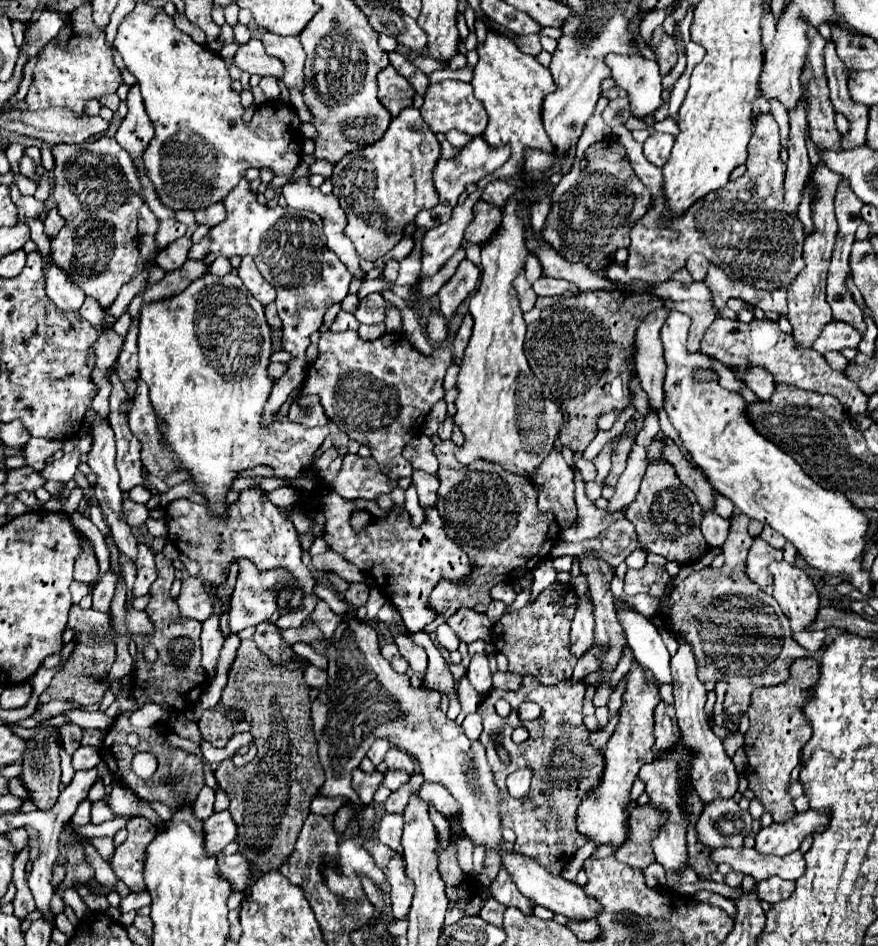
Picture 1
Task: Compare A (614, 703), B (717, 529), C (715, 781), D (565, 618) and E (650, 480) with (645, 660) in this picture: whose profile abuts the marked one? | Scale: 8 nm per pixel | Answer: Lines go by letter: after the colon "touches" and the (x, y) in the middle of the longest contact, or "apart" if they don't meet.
A: apart
B: apart
C: touches (670, 671)
D: apart
E: apart

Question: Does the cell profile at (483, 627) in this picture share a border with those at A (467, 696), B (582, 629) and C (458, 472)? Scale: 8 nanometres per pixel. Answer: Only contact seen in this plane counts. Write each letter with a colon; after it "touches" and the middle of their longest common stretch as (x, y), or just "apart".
A: apart
B: apart
C: touches (459, 608)

